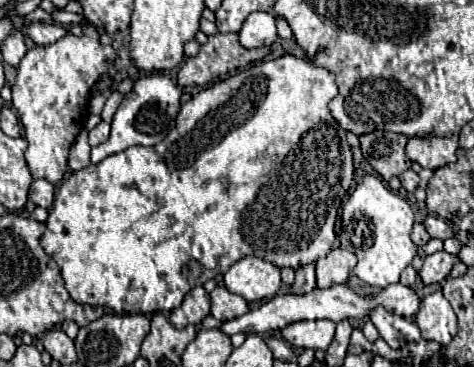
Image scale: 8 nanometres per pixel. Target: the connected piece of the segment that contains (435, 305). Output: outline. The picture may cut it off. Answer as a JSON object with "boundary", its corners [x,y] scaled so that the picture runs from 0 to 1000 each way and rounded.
{"boundary":[[[928,793],[890,815],[878,886],[886,891],[890,918],[903,929],[920,929],[932,946],[954,929],[962,913],[962,858]]]}

